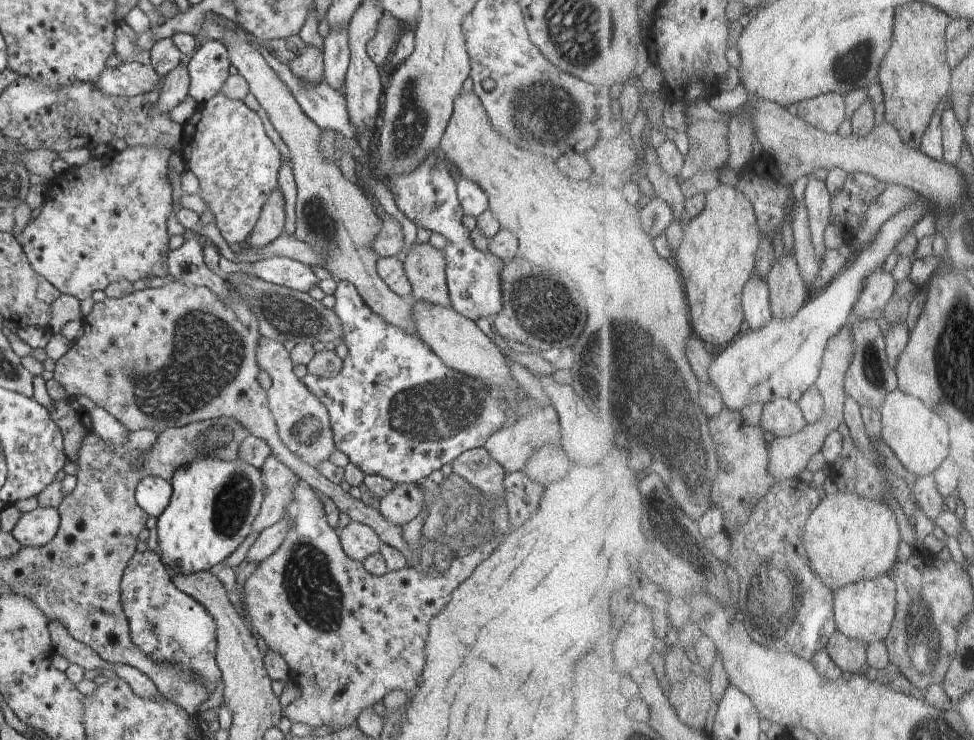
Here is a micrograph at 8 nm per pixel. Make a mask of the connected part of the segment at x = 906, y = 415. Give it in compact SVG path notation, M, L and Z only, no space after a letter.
M896 389L882 408L885 424L885 438L898 453L910 472L918 477L934 475L952 452L950 424L938 411L930 410L923 398L908 394L905 390Z

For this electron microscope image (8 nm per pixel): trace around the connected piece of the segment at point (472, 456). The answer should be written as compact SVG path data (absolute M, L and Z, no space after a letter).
M482 447L465 450L451 462L453 473L487 497L504 500L505 470Z

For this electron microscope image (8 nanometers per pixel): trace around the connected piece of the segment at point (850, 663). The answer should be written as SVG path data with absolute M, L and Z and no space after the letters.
M838 631L830 641L827 651L845 670L859 674L860 670L869 664L871 643L864 639L855 639L845 632Z

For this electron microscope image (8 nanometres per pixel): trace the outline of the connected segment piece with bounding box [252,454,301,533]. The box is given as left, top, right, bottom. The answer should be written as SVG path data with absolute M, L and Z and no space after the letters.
M270 454L262 468L267 493L262 501L260 512L254 519L252 531L262 532L266 527L278 522L294 500L295 486L299 476L288 468L278 457Z

